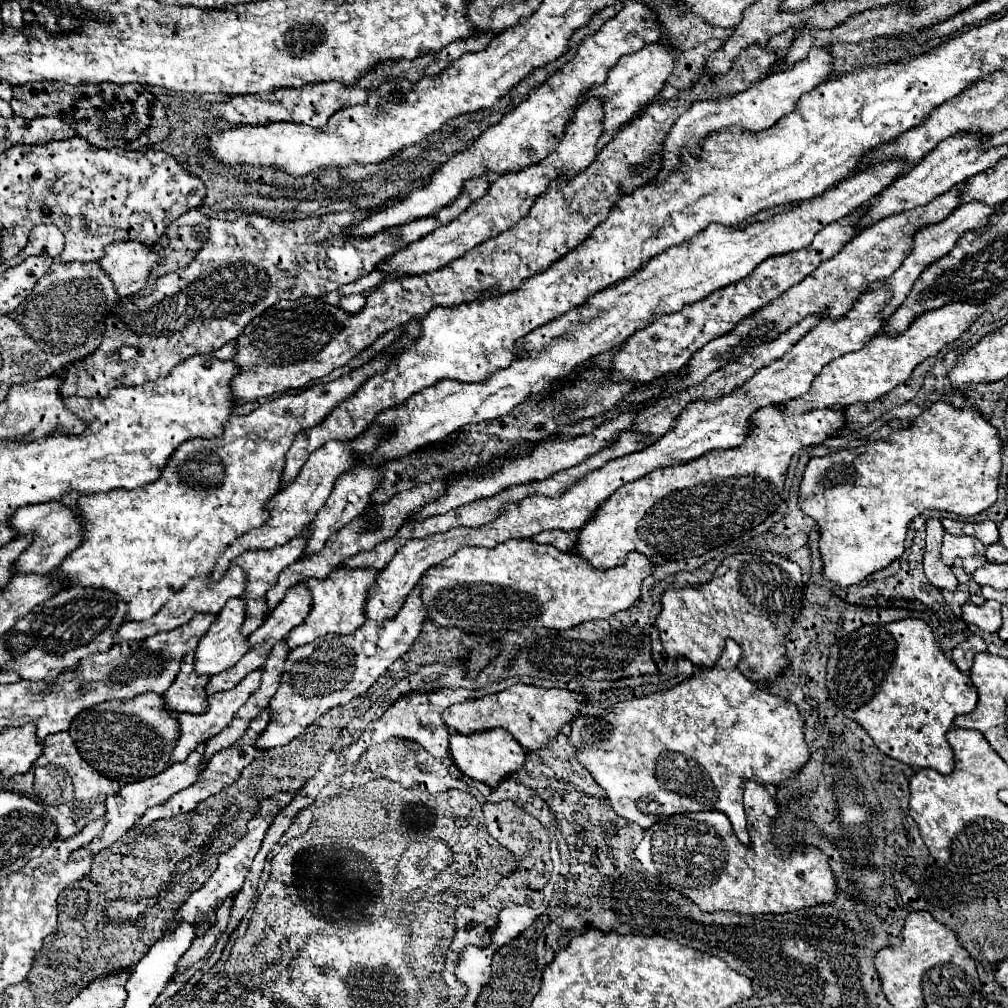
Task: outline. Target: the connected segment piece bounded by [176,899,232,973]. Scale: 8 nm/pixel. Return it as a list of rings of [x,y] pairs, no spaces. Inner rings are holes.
[[[226,899],[220,909],[216,909],[216,919],[214,923],[208,927],[208,931],[202,937],[196,937],[188,949],[188,953],[184,953],[184,957],[180,959],[180,969],[176,973],[184,973],[186,969],[190,969],[196,961],[204,959],[206,953],[214,947],[216,939],[222,935],[222,931],[226,929],[228,917],[230,917],[230,909],[232,909],[232,899]]]

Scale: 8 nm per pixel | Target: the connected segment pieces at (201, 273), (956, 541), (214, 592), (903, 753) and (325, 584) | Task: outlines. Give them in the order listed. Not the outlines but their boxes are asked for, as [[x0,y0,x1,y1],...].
[[62,177,488,397],[940,533,986,573],[114,565,244,643],[826,619,978,775],[286,569,378,649]]

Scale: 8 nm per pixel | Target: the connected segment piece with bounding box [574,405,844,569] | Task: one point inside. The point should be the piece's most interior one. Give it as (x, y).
(673, 513)

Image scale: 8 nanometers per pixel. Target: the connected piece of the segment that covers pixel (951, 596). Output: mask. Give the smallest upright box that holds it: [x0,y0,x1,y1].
[942,583,970,617]

